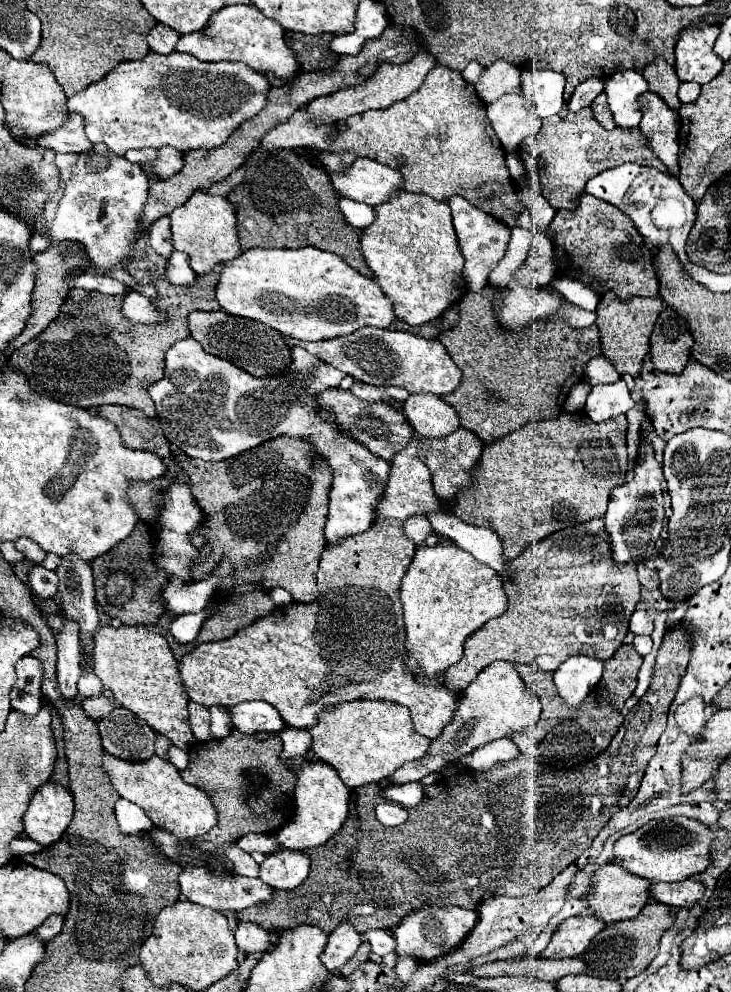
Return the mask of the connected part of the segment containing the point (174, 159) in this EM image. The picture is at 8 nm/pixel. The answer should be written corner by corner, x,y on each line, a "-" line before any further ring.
162,147
158,151
160,151
160,159
152,163
150,173
154,171
154,175
160,175
160,179
166,179
168,175
176,175
176,171
180,171
180,151
172,151
172,147

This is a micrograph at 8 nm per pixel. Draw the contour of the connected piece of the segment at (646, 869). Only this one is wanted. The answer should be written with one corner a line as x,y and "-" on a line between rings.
690,817
654,819
648,821
638,831
624,835
616,841
614,863
652,881
682,881
692,875
704,873
712,865
710,857
712,839
714,839
714,829
696,819

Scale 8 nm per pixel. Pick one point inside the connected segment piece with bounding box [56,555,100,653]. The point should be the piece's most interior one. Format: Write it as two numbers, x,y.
76,586

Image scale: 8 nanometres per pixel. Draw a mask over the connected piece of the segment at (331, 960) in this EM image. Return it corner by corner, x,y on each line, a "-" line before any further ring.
342,923
328,935
326,949
322,953
322,963
330,973
336,973
360,947
360,935
350,923

